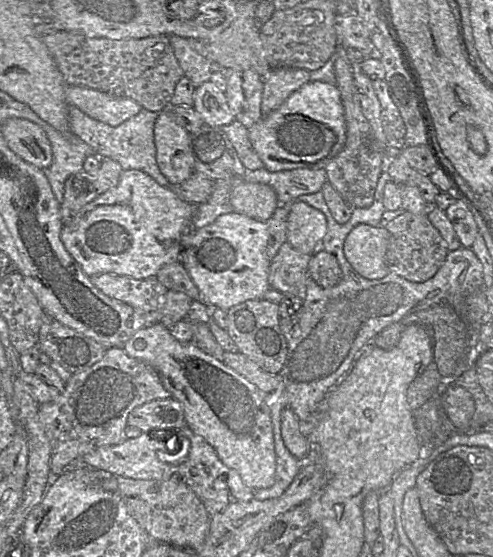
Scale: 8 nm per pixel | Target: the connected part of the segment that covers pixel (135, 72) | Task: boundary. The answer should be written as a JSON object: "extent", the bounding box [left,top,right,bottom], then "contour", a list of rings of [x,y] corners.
{"extent":[41,30,184,113],"contour":[[[57,30],[41,39],[67,85],[88,87],[114,97],[129,98],[148,111],[159,113],[167,109],[176,84],[184,77],[169,36],[166,35],[108,39],[88,37],[82,32]]]}

